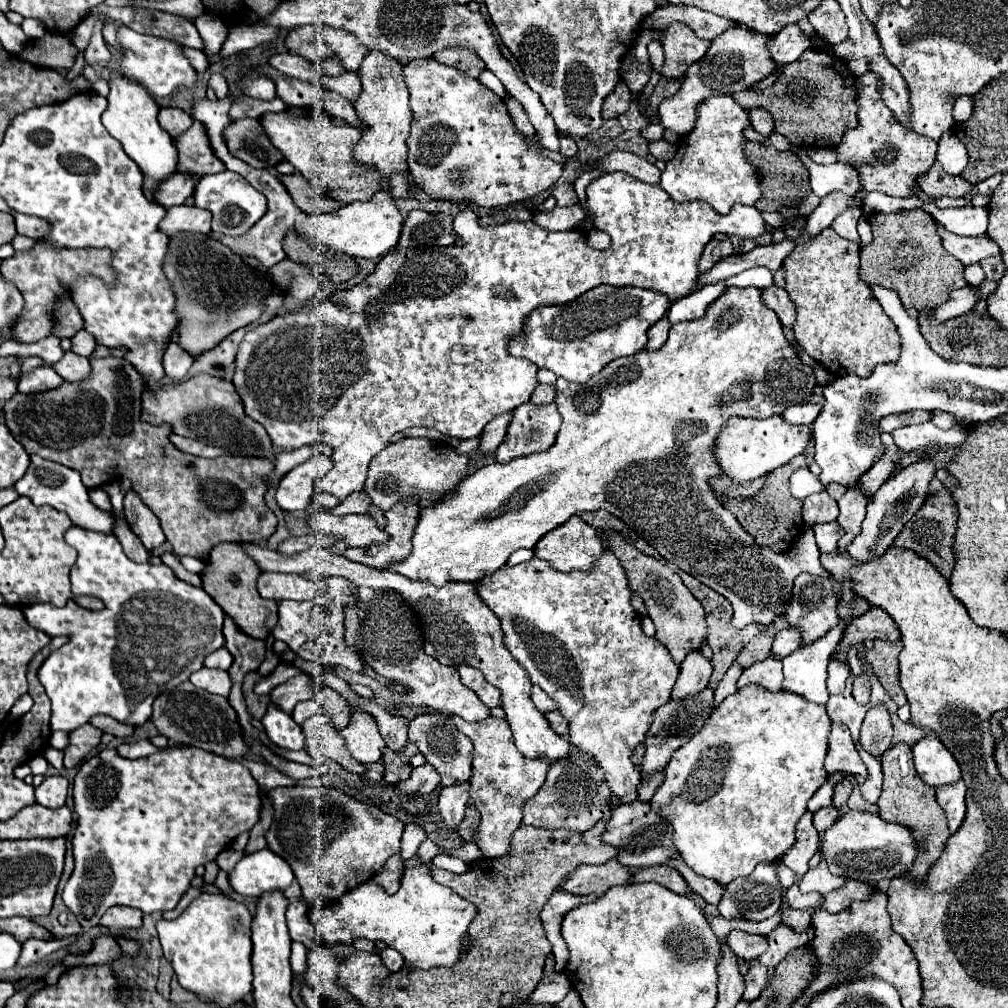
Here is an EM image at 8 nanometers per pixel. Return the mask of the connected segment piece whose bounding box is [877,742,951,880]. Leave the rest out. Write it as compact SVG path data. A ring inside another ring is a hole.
M899 742L899 744L891 746L879 760L881 760L881 766L883 766L883 792L877 800L879 816L887 822L897 822L897 824L909 826L913 830L913 834L919 840L923 852L919 854L919 858L915 860L915 866L905 876L919 880L933 866L933 862L941 856L943 846L945 846L947 838L951 836L951 832L947 828L945 812L935 802L935 788L925 784L919 778L919 774L915 772L913 754L911 754L911 748L907 744Z

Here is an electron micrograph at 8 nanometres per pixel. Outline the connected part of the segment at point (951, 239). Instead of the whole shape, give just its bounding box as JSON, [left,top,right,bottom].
[937,224,999,266]

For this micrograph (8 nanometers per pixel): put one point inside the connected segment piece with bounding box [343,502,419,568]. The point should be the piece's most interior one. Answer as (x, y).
(401, 519)

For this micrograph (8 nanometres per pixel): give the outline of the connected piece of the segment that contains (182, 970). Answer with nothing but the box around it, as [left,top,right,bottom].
[157,894,251,1006]

